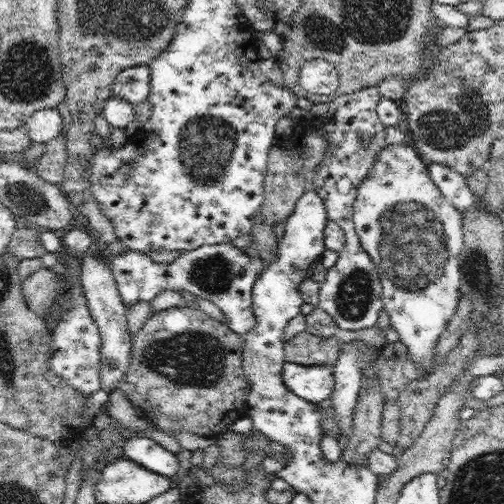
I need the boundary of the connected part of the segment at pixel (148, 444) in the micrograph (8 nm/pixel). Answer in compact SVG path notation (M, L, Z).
M138 437L122 442L122 457L126 457L158 474L171 477L178 472L176 454L158 445L148 437Z

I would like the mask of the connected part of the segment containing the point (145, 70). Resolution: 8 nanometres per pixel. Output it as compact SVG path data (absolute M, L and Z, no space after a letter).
M148 65L131 66L118 74L112 85L112 93L132 105L143 103L151 92L150 69Z

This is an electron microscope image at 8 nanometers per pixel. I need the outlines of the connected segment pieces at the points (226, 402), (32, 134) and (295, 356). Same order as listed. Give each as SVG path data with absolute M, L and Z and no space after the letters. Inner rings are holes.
M184 305L152 314L143 328L134 336L132 362L119 389L128 395L130 402L140 408L154 422L158 430L175 436L185 430L193 435L215 437L225 432L238 418L247 416L248 381L242 369L242 351L245 338L236 334L222 322L213 320L200 308Z
M58 108L37 110L32 113L24 127L33 144L47 143L61 133L62 117Z
M300 332L284 344L285 362L304 366L336 365L341 351L340 343L330 336L314 336L310 332Z

